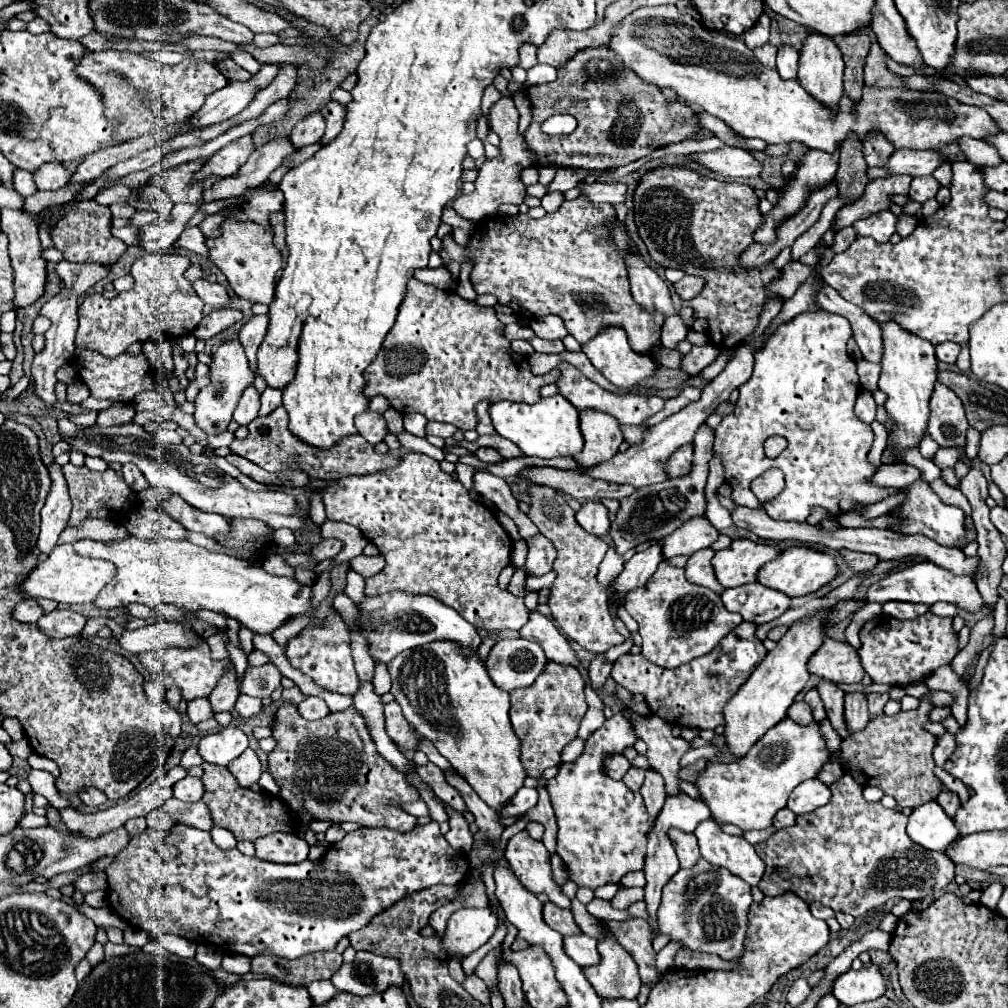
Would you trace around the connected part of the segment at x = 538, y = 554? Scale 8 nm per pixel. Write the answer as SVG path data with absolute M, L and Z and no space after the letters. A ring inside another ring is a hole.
M532 537L528 541L528 559L526 559L526 573L530 577L542 577L552 571L552 563L556 559L556 549L546 537Z

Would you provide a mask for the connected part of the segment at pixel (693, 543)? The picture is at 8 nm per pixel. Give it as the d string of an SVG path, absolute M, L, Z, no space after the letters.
M690 517L672 537L664 539L662 553L664 557L674 555L692 555L704 547L710 547L718 539L718 529L704 517Z

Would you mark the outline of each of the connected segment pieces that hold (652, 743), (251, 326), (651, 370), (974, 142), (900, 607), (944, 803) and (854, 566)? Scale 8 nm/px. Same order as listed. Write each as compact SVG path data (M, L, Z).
M652 715L652 721L642 721L636 733L640 733L640 739L648 745L646 757L650 767L664 777L666 793L678 793L680 759L686 751L692 749L692 745L684 739L676 739L672 735L672 725L656 715Z
M254 315L240 331L238 339L240 339L240 345L248 357L248 363L250 363L250 371L256 373L258 365L256 365L256 349L258 345L262 343L264 339L264 333L266 333L266 327L268 327L268 315Z
M604 329L604 333L600 333L598 337L594 337L592 341L588 341L582 351L588 355L590 363L608 379L612 381L616 387L622 389L630 389L640 385L642 381L646 381L648 377L654 377L660 369L660 365L656 363L654 357L644 355L644 353L636 353L634 349L630 349L628 337L622 329Z
M960 137L960 141L956 141L956 145L964 151L966 159L972 165L998 165L1002 157L998 157L996 149L980 139L972 139L972 137Z
M888 601L886 605L882 605L884 615L896 617L896 619L914 619L918 615L922 615L924 611L928 611L926 605L912 605L912 603L902 603L902 601Z
M944 791L944 793L940 793L940 797L938 797L936 801L938 801L938 805L946 811L948 817L956 817L956 813L958 813L958 809L960 809L960 799L958 799L956 793Z
M840 549L838 553L852 571L868 571L878 563L878 557L872 557L870 553L860 553L860 551L850 551L850 549Z

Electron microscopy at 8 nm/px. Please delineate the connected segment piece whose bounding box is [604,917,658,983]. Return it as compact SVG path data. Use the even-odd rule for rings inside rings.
M630 917L626 921L604 921L616 941L634 957L642 983L652 983L658 977L658 971L654 969L654 949L652 949L652 937L650 937L650 925L648 921L640 917Z

